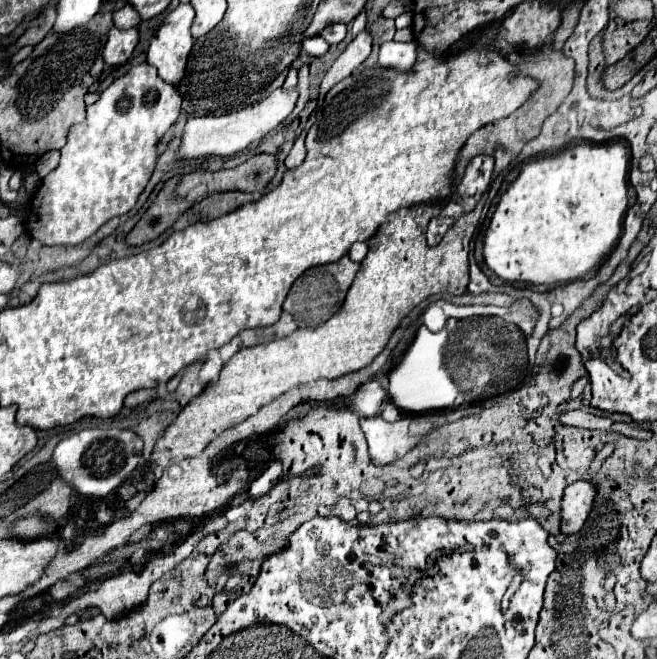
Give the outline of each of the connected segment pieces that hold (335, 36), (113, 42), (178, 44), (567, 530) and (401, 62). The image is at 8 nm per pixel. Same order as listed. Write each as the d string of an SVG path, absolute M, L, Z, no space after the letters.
M330 24L330 26L326 26L322 32L320 32L320 36L328 42L328 44L338 44L338 42L342 42L344 40L344 36L346 36L346 24Z
M112 28L108 34L106 48L104 48L104 62L108 66L124 64L132 56L136 44L138 44L138 30L136 28L130 28L130 30Z
M180 4L159 25L148 48L148 64L156 66L158 76L168 84L178 84L184 78L188 54L192 50L190 26L194 8Z
M578 480L566 486L564 498L562 498L562 528L560 528L562 534L574 534L584 526L592 510L596 492L598 490L594 482L588 482L588 480Z
M384 42L380 46L378 64L386 68L410 70L416 62L416 44L414 42Z

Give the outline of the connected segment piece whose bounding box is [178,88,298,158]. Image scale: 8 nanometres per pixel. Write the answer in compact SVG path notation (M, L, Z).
M274 90L272 94L268 94L262 102L256 102L244 110L238 112L230 112L224 116L200 116L200 118L190 118L186 122L184 128L184 136L182 136L182 146L180 146L180 156L182 158L202 158L202 156L232 156L236 152L242 152L244 148L248 148L252 142L260 140L262 136L266 136L268 132L272 132L294 108L298 98L296 90Z

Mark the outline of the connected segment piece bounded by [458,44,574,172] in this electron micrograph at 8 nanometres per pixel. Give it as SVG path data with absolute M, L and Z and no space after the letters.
M544 44L542 50L540 50L540 60L522 60L520 62L520 70L524 70L524 74L532 76L532 78L538 78L542 84L540 88L530 96L530 100L526 100L522 104L522 108L518 108L512 116L504 118L504 120L498 120L494 124L488 124L484 128L480 128L476 134L472 134L468 138L468 142L464 144L462 152L460 152L460 164L468 164L474 156L480 156L480 154L488 154L496 160L496 166L494 166L494 172L502 172L518 154L520 150L524 148L524 144L532 138L536 138L540 134L540 128L542 128L542 122L554 114L558 110L558 106L562 104L562 100L570 94L572 90L572 82L574 82L574 62L564 58L562 52L556 52L552 50L552 44Z

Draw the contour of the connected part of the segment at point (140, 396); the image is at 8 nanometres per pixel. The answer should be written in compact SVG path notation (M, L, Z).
M138 390L138 392L132 392L132 394L126 396L124 406L136 408L136 406L140 406L144 400L148 400L148 398L150 398L150 390Z

